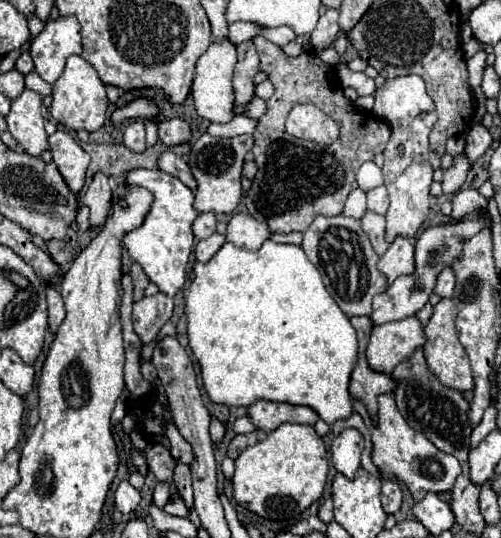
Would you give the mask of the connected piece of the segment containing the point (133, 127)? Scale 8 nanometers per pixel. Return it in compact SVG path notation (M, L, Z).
M130 122L124 128L124 144L134 152L144 152L146 150L146 132L144 132L142 122Z

